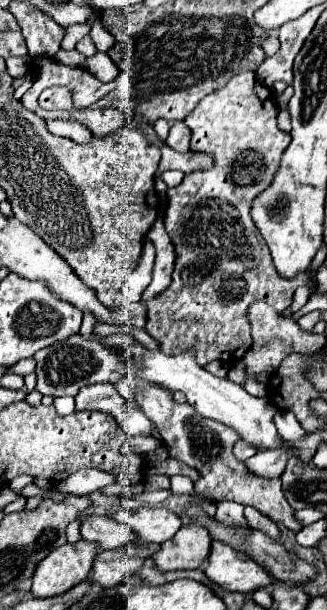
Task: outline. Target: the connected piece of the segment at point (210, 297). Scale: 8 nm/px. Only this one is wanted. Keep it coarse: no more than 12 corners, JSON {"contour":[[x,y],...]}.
{"contour":[[254,73],[186,117],[214,169],[168,189],[176,267],[146,331],[199,365],[286,309],[250,217],[290,133]]}

